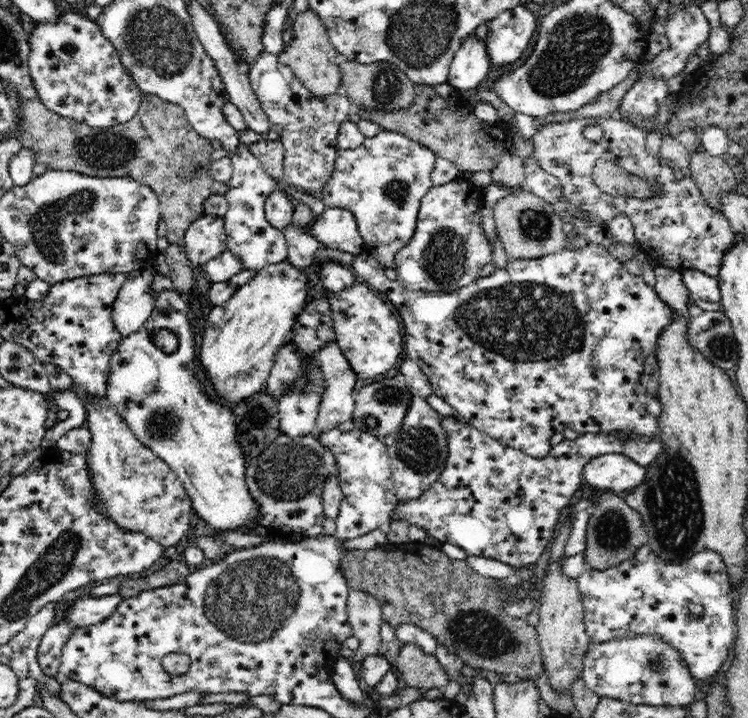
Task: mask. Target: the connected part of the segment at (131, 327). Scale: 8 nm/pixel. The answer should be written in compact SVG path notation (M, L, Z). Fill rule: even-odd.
M154 267L130 272L116 296L112 321L122 337L138 332L150 318L155 308L156 295L152 288L152 278L158 274Z

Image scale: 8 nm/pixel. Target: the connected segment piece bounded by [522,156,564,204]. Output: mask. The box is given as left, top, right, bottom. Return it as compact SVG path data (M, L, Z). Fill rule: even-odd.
M528 157L525 165L525 179L522 188L528 192L537 193L538 196L544 197L550 204L560 200L564 195L562 187L559 186L558 179L554 175L542 170L539 162Z

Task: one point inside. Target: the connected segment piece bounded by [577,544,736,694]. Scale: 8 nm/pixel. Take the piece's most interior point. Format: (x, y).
(689, 604)

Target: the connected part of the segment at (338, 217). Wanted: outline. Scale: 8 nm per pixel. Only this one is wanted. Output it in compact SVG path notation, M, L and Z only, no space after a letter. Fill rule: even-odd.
M326 207L323 212L317 215L314 226L306 230L309 236L312 236L318 243L322 243L326 248L341 250L354 256L364 254L363 239L361 238L358 222L350 209Z

